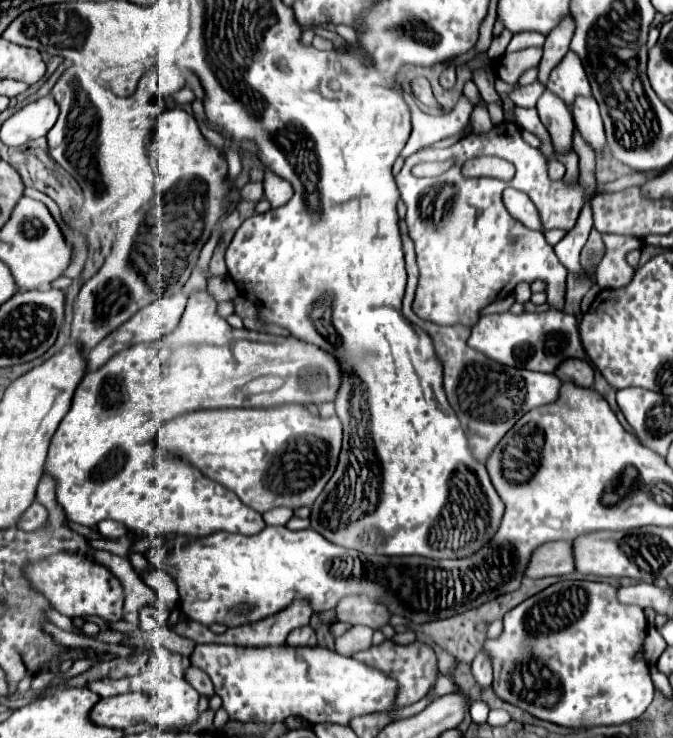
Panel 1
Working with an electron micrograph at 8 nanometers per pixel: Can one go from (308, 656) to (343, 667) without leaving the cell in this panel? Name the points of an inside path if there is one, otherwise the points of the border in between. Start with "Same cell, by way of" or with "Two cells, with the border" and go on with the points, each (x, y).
Same cell, by way of (325, 667)

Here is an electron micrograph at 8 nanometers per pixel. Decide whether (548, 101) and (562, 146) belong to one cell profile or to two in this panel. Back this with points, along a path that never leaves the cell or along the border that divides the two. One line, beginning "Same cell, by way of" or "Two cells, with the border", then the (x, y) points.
Same cell, by way of (563, 127)

